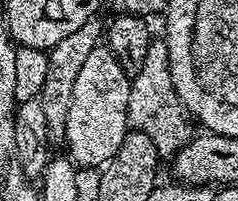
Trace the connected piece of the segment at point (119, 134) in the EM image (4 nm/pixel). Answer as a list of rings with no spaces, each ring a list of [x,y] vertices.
[[[105,44],[93,48],[73,84],[73,100],[69,100],[69,116],[65,120],[65,147],[76,167],[102,167],[121,148],[129,129],[127,109],[131,78],[117,64],[117,56]]]

